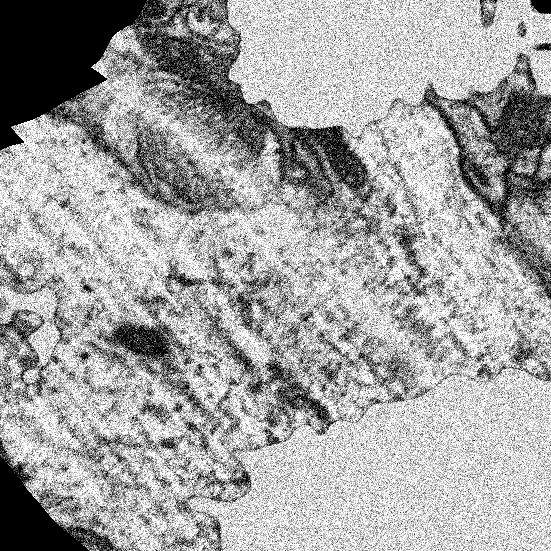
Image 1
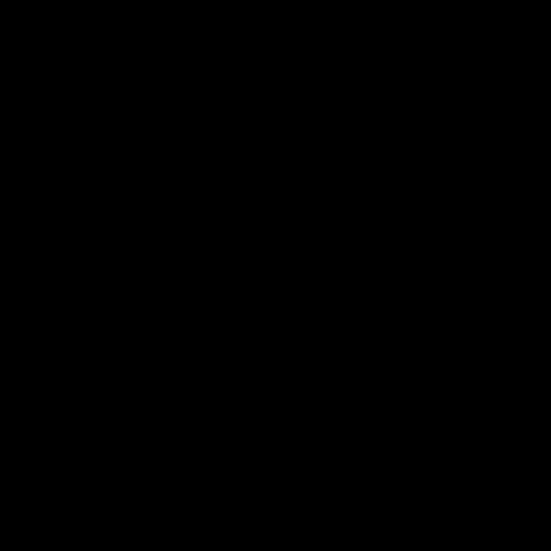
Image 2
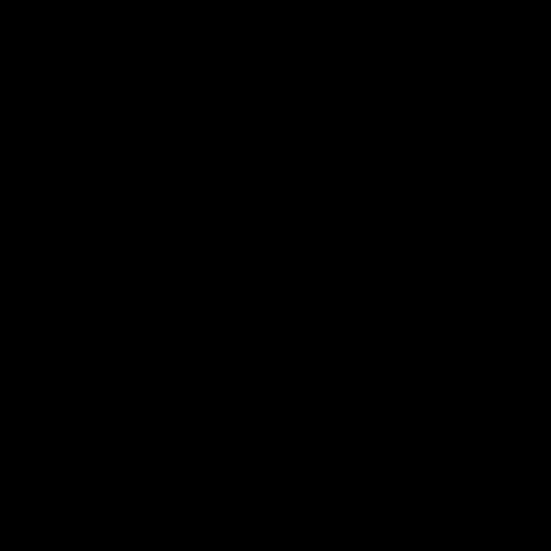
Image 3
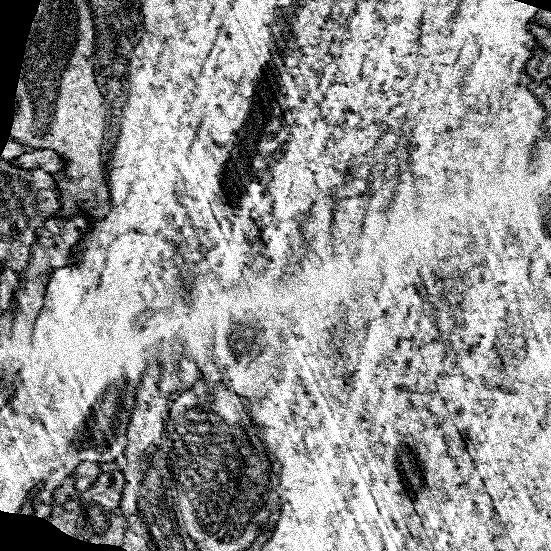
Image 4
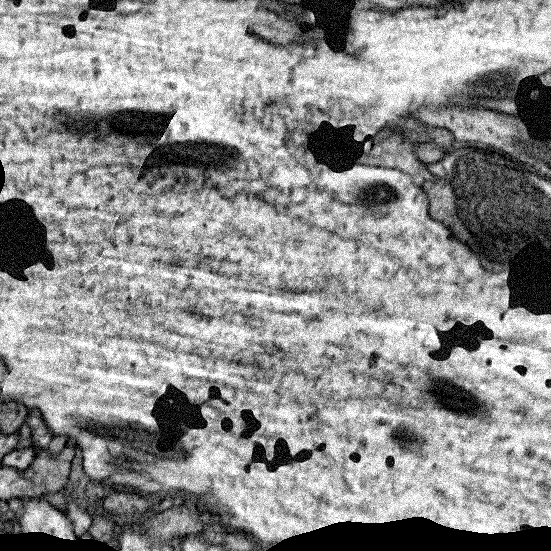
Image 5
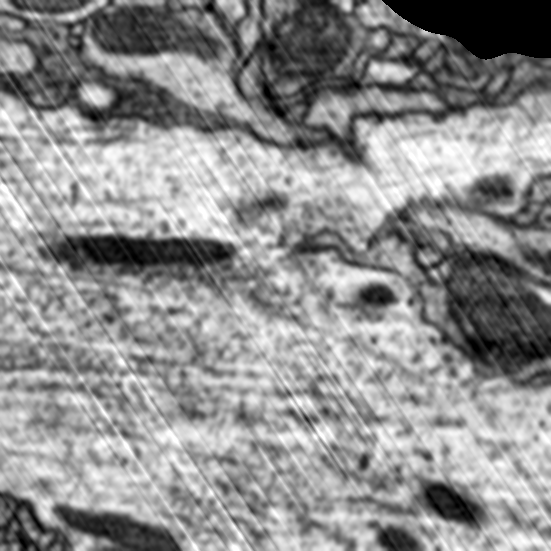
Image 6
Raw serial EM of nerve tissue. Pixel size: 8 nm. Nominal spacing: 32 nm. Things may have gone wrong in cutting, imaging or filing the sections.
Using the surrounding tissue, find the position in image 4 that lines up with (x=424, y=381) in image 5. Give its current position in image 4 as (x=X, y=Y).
(x=406, y=444)

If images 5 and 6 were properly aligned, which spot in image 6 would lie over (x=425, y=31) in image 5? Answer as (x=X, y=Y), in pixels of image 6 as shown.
(x=425, y=134)

